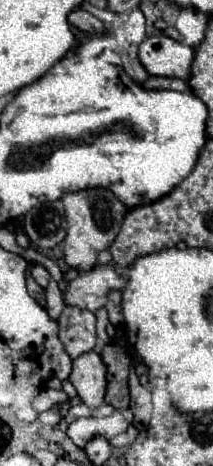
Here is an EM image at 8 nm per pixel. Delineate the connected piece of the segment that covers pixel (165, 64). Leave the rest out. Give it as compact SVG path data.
M149 36L139 46L138 57L149 74L187 78L195 50L169 36Z

